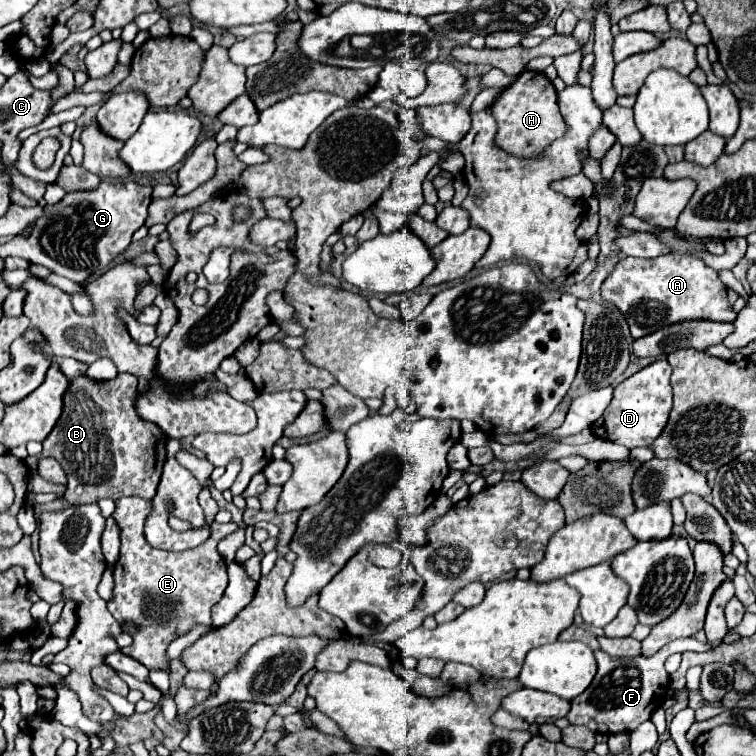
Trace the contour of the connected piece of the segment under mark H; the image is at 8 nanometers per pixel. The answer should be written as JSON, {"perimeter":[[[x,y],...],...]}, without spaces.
{"perimeter":[[[524,71],[520,73],[512,85],[508,85],[498,99],[492,103],[492,115],[498,123],[496,143],[508,155],[516,155],[520,159],[536,159],[544,153],[548,145],[556,139],[562,139],[568,133],[568,125],[558,111],[556,89],[552,81],[544,73]]]}

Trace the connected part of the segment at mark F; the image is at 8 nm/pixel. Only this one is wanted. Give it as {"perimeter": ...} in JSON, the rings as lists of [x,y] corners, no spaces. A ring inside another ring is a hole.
{"perimeter":[[[680,637],[680,639],[674,639],[672,643],[668,643],[664,649],[660,649],[652,657],[618,659],[618,657],[610,657],[604,651],[596,651],[594,657],[598,663],[598,673],[596,673],[594,681],[590,683],[590,687],[570,701],[570,711],[568,711],[566,719],[572,725],[584,725],[584,727],[588,727],[596,733],[604,733],[604,735],[618,733],[618,731],[630,733],[640,723],[648,721],[652,711],[658,705],[662,705],[668,695],[670,679],[664,669],[664,661],[672,653],[708,651],[708,649],[710,649],[710,643],[700,643],[694,637]]]}

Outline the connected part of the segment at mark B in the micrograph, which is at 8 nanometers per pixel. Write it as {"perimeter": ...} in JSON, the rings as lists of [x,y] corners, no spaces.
{"perimeter":[[[86,373],[74,377],[64,393],[64,409],[62,415],[52,429],[52,433],[44,441],[44,449],[36,457],[26,457],[26,465],[30,471],[36,471],[38,461],[44,457],[56,459],[68,477],[68,489],[64,493],[64,501],[70,505],[96,503],[100,499],[120,499],[120,497],[142,497],[152,499],[162,475],[162,467],[166,461],[166,441],[168,437],[154,423],[142,421],[134,411],[134,401],[138,395],[138,379],[130,373],[118,373],[116,379],[96,381]]]}

